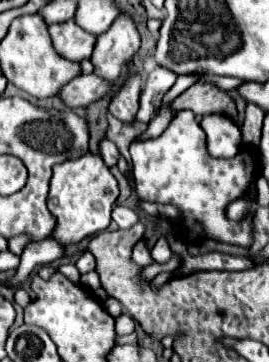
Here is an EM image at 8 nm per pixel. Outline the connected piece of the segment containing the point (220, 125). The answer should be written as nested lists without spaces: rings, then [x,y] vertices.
[[[203,116],[201,128],[207,134],[209,154],[215,158],[233,158],[241,148],[241,130],[227,116]]]

